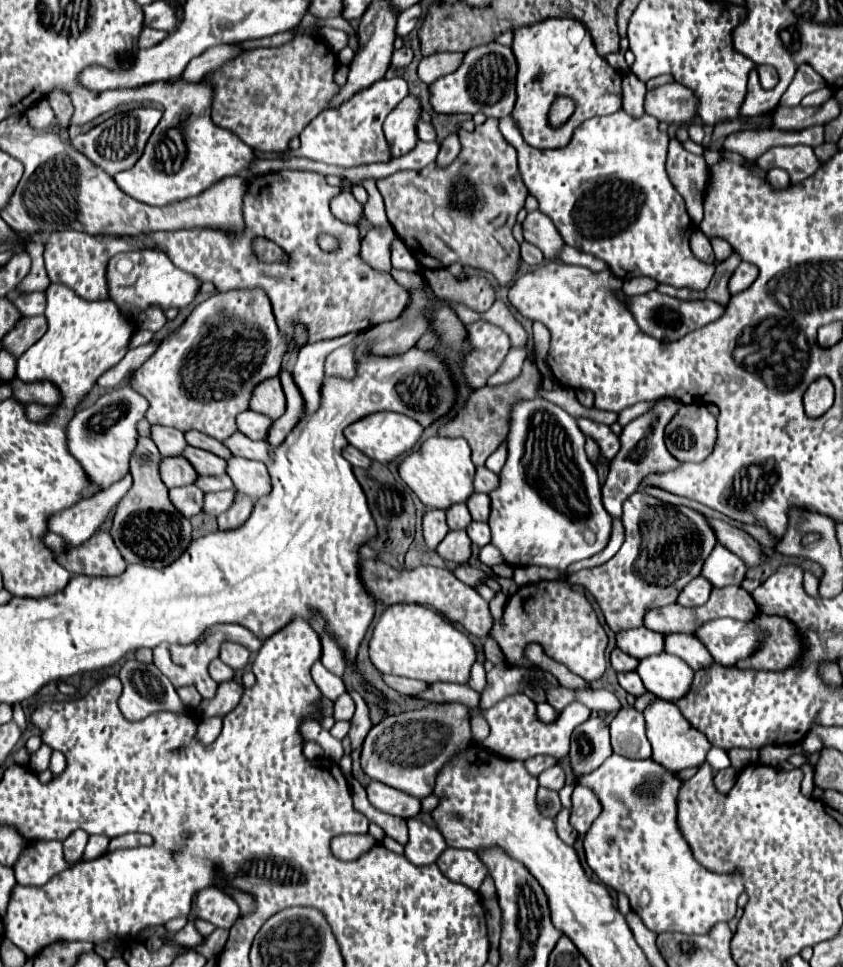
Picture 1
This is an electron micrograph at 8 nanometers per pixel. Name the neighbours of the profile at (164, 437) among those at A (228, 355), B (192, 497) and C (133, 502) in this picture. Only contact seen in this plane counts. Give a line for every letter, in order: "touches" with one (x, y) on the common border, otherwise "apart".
A: touches (169, 426)
B: apart
C: touches (157, 446)

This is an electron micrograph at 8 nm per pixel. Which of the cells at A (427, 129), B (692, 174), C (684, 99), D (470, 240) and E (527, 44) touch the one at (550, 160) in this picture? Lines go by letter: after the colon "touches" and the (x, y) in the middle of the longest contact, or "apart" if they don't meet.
A: apart
B: touches (674, 186)
C: touches (652, 116)
D: touches (516, 154)
E: touches (568, 141)

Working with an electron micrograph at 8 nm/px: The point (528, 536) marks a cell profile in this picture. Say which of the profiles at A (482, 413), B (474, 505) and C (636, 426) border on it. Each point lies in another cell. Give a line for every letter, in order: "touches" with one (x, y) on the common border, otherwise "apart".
A: touches (507, 414)
B: touches (490, 507)
C: touches (604, 505)

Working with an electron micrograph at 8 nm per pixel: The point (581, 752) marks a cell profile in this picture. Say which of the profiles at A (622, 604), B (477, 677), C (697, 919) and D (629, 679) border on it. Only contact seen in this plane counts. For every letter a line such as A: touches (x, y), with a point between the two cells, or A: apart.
A: apart
B: apart
C: touches (596, 767)
D: apart

